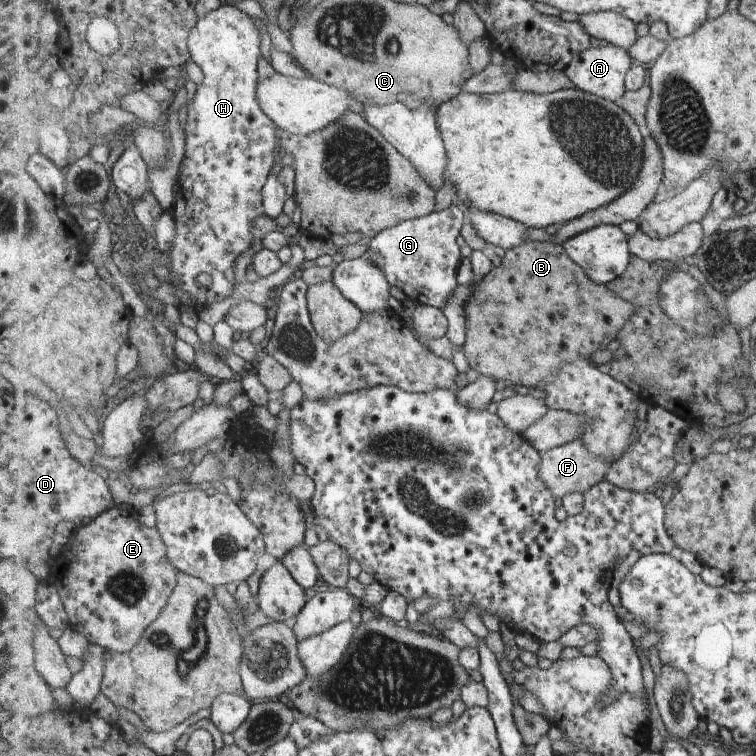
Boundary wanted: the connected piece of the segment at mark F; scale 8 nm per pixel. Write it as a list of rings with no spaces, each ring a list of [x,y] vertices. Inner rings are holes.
[[[579,438],[542,454],[539,476],[543,478],[543,482],[547,484],[547,488],[549,488],[557,498],[563,498],[563,496],[575,492],[585,494],[596,484],[603,482],[605,478],[607,478],[607,474],[609,474],[609,470],[611,470],[615,460],[616,459],[611,456],[609,456],[609,458],[603,458],[603,456],[591,454],[591,452],[587,450],[585,442]]]

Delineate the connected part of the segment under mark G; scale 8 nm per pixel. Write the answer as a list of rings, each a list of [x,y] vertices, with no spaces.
[[[451,204],[443,211],[401,222],[371,238],[366,255],[381,267],[387,282],[400,289],[415,304],[445,308],[459,286],[457,270],[462,257],[457,240],[465,226],[463,216],[461,206]]]

